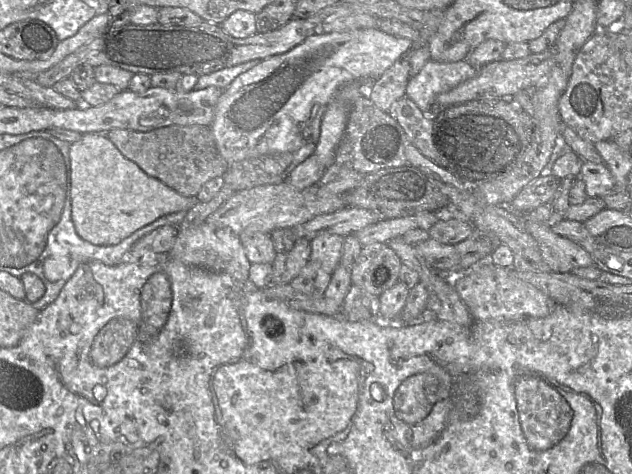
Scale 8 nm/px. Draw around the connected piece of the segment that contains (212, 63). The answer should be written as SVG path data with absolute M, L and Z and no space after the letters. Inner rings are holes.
M292 18L287 24L277 30L257 32L246 38L234 38L226 34L220 25L206 21L192 27L165 26L161 24L132 24L121 28L110 28L104 36L104 42L101 48L95 54L90 55L83 65L89 65L93 68L99 65L110 65L130 71L133 74L146 74L149 76L166 73L201 76L251 60L264 60L274 55L286 53L302 43L314 32L315 27L311 24L311 21L299 18Z

